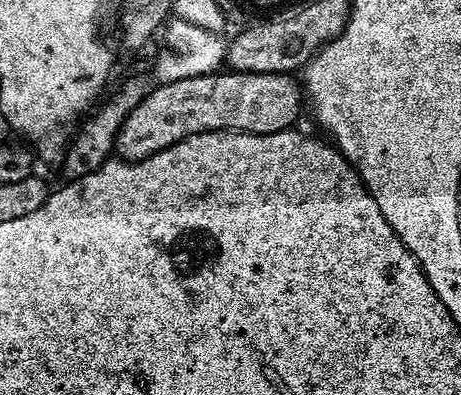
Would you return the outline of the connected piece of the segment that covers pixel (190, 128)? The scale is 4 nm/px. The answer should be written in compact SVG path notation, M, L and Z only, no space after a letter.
M218 72L154 85L123 120L117 132L116 157L126 162L138 162L192 134L207 133L209 130L237 130L253 134L285 132L297 122L295 120L301 110L303 114L303 90L295 79L288 74Z

